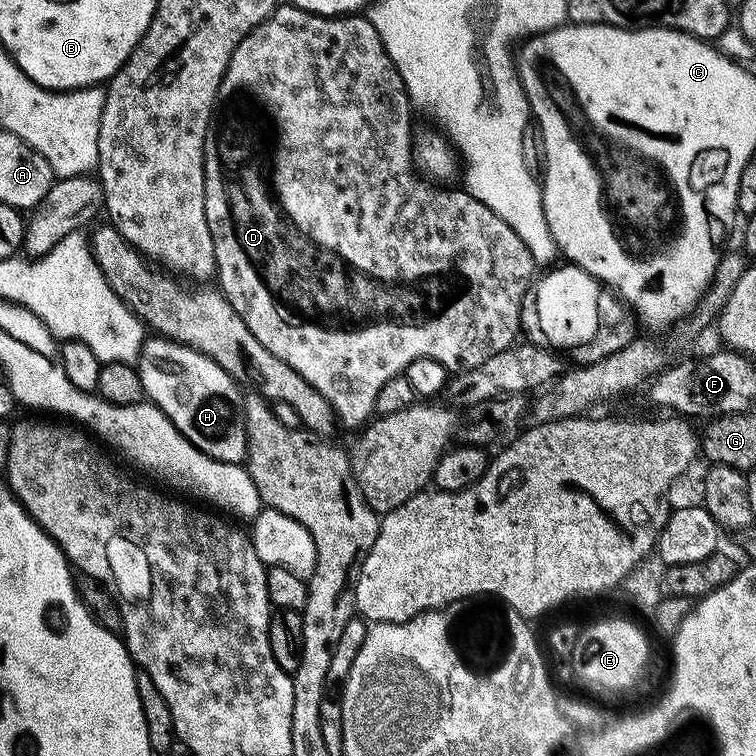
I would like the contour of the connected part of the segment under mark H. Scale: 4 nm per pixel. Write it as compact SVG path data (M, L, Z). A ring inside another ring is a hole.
M150 336L141 344L141 353L137 357L136 365L145 397L160 409L160 412L196 449L208 457L229 464L243 463L247 459L248 435L241 387L208 355L161 336Z

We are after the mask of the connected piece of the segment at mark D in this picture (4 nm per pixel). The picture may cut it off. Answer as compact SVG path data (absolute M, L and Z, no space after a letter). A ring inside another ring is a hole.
M284 2L276 7L258 26L254 26L250 30L250 34L246 34L246 38L242 38L242 42L238 42L238 46L228 63L226 74L220 83L220 89L216 95L216 106L212 109L212 121L204 139L204 205L206 206L206 222L210 226L210 238L214 238L216 276L220 291L228 299L230 306L234 306L234 310L242 318L242 322L246 322L250 334L254 334L254 338L258 338L258 342L262 342L262 346L266 346L266 350L270 350L270 354L274 354L274 358L282 358L282 362L286 362L286 366L298 370L298 374L302 374L302 378L306 378L306 382L310 382L310 386L314 386L314 390L318 390L318 394L322 394L322 398L328 400L328 405L331 406L337 421L343 427L345 424L348 428L356 428L355 430L363 429L373 419L376 410L374 398L378 398L378 390L382 390L382 386L386 382L390 382L390 378L407 373L410 362L430 358L449 370L467 370L477 368L479 364L486 362L486 358L494 358L494 354L513 347L521 335L522 298L533 287L532 275L538 272L538 265L532 260L526 242L522 242L522 238L518 238L518 234L514 234L514 230L510 230L510 226L506 226L506 222L502 222L502 218L498 218L498 214L494 214L494 210L490 210L490 206L478 202L478 198L474 198L463 187L444 188L448 186L441 186L421 175L414 163L412 112L414 113L414 105L408 99L408 91L402 82L402 74L398 74L394 62L386 54L386 46L374 30L367 15L323 16L302 10L290 2Z

